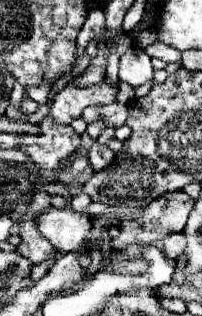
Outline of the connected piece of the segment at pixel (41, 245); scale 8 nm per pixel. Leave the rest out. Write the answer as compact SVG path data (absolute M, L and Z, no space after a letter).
M28 221L25 222L24 227L20 227L18 235L20 235L22 243L16 247L16 251L20 255L28 257L32 263L40 263L40 261L50 259L50 255L54 253L54 247L38 235L38 229L35 226L33 221Z

